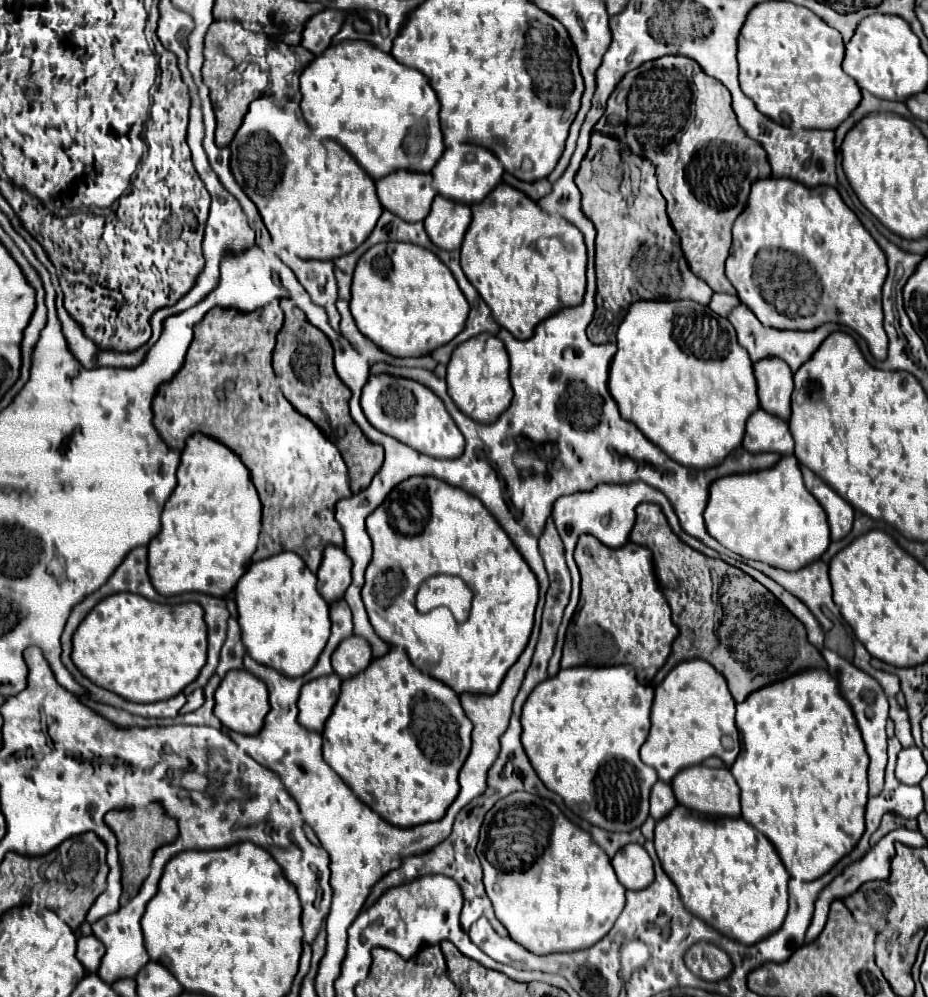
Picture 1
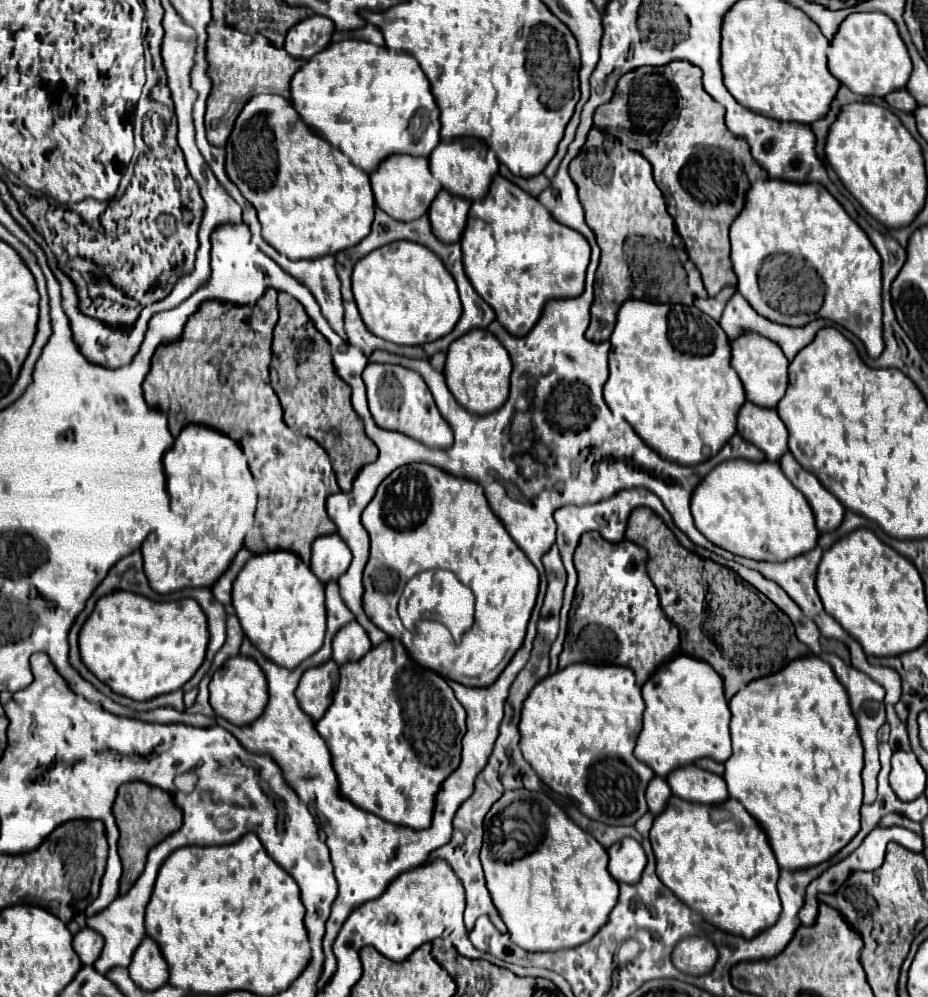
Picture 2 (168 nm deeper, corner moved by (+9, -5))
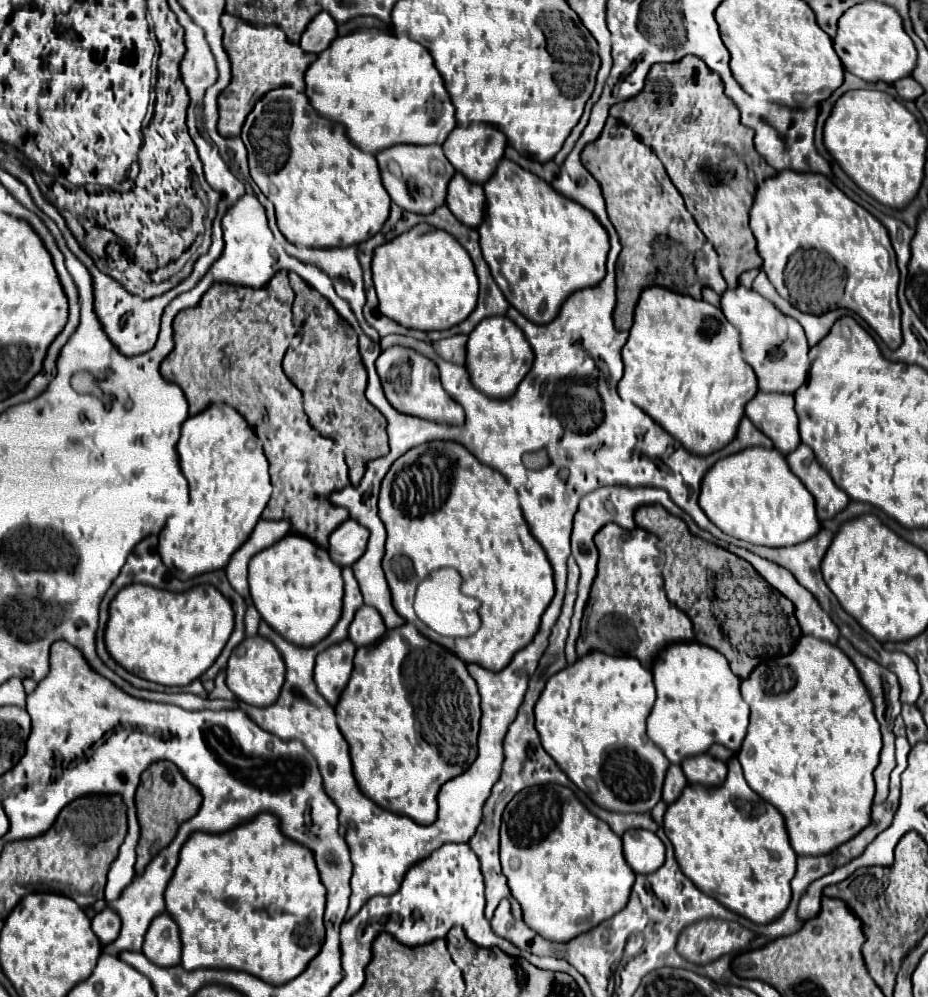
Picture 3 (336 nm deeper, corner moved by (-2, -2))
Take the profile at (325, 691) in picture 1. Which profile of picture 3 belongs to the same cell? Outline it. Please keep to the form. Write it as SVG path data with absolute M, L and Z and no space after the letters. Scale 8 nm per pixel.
M347 639L339 645L333 645L317 655L315 663L315 685L325 701L335 707L347 681L353 671L355 647Z

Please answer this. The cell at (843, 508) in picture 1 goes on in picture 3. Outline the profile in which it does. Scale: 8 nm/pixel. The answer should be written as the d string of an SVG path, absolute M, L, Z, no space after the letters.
M801 443L793 453L787 455L787 463L789 463L791 471L809 489L809 493L815 497L819 521L833 519L837 513L841 513L849 505L849 497L845 495L845 491L841 491L833 483L833 479L817 463L817 459L809 447L805 447Z

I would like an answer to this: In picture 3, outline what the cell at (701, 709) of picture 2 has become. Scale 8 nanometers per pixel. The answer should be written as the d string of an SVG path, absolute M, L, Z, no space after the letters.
M695 641L683 645L679 643L669 651L661 651L661 659L653 663L653 679L657 687L657 701L647 719L647 735L671 763L679 765L687 757L707 753L707 749L715 743L727 747L733 753L741 749L749 725L749 705L743 701L739 691L741 679L737 679L737 675L731 673L725 657L721 657L711 647Z

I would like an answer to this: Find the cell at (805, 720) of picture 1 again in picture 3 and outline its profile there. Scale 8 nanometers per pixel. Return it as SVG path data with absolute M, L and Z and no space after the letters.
M803 635L801 643L793 649L793 655L785 655L781 659L769 659L769 663L761 663L761 667L755 667L753 675L749 679L741 681L741 695L751 707L751 723L747 729L747 737L743 741L743 747L739 751L739 763L745 773L745 781L749 787L763 797L767 803L775 805L779 813L785 817L787 833L789 833L789 843L797 855L827 855L835 851L839 845L847 843L853 839L859 831L863 831L871 823L871 803L875 795L875 783L873 783L873 771L879 763L879 751L881 751L881 731L879 723L873 713L873 703L869 699L869 693L855 669L855 665L849 661L849 657L835 645Z

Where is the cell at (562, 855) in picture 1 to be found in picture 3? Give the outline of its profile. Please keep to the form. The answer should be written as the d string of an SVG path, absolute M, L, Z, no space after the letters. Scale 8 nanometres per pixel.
M563 785L529 787L509 801L501 823L501 867L511 895L523 909L523 921L537 935L555 943L569 943L619 913L627 905L635 881L635 873L623 857L621 837L605 821L591 815L573 791Z

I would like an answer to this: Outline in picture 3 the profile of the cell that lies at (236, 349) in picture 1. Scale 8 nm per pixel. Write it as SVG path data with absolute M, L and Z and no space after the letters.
M279 271L267 287L249 289L239 285L217 283L213 285L201 299L195 309L181 311L173 321L173 351L161 363L161 377L169 383L175 383L183 389L189 415L197 415L205 411L213 403L233 405L249 423L249 427L257 433L261 441L271 441L271 501L263 511L263 519L279 521L289 519L291 533L303 535L317 543L321 549L327 549L327 539L333 529L337 529L343 521L349 519L347 509L337 507L329 501L333 491L341 491L349 485L349 473L343 453L335 451L335 443L323 435L319 435L307 421L303 411L301 393L283 373L281 361L293 339L293 289L287 279L287 271Z

